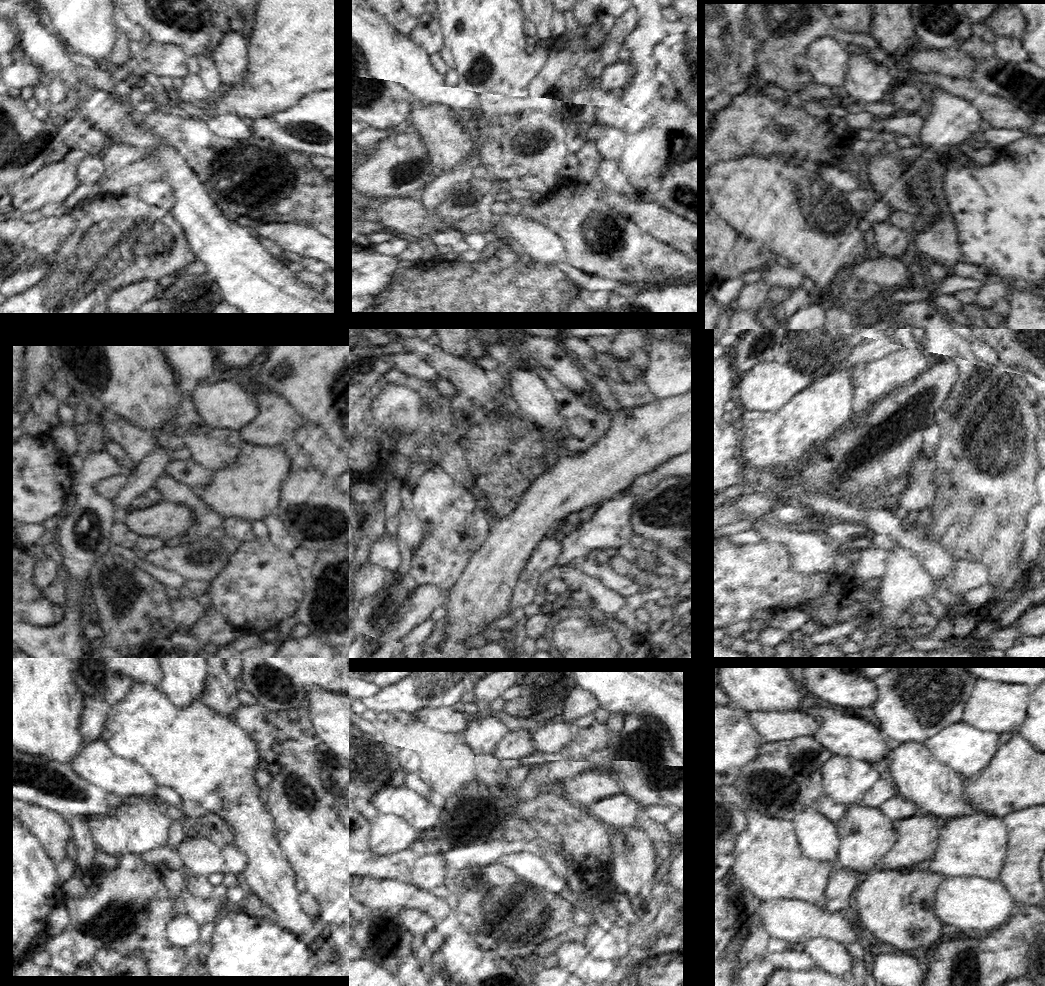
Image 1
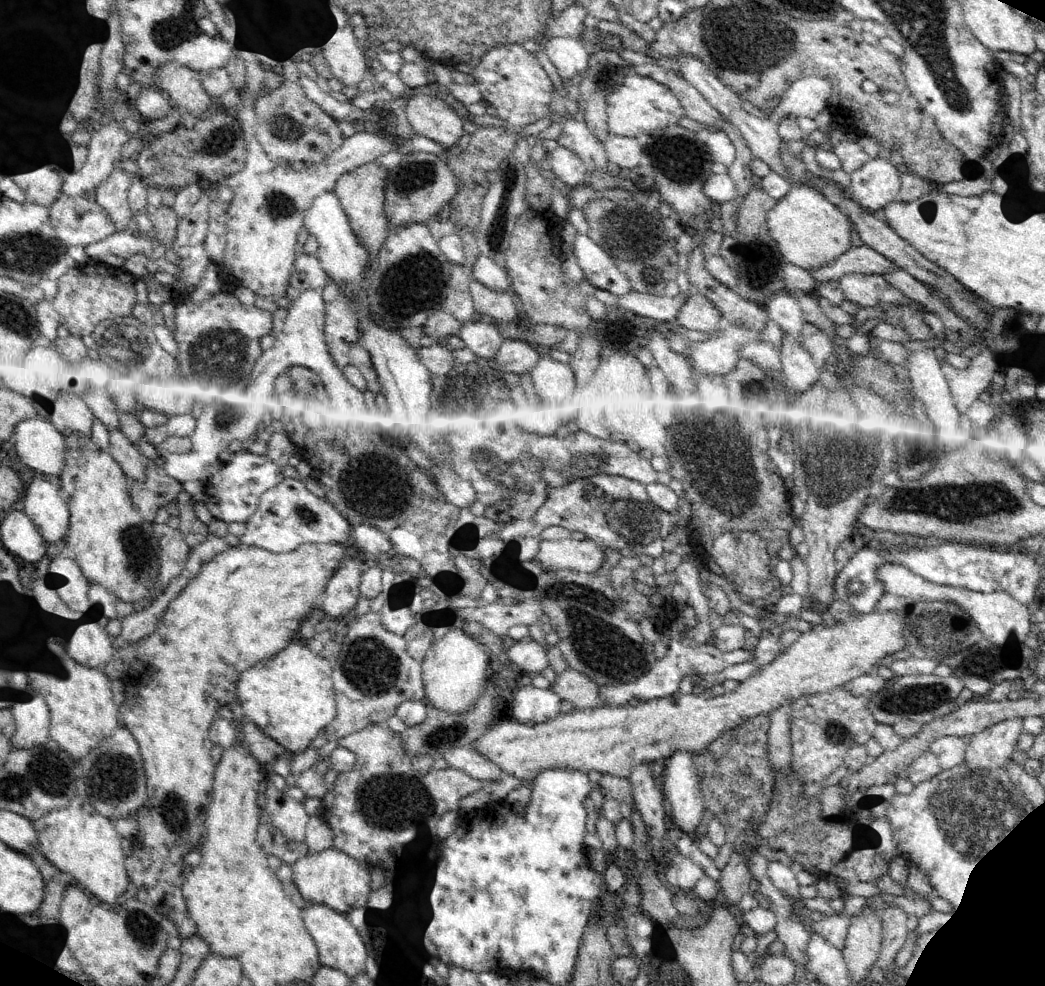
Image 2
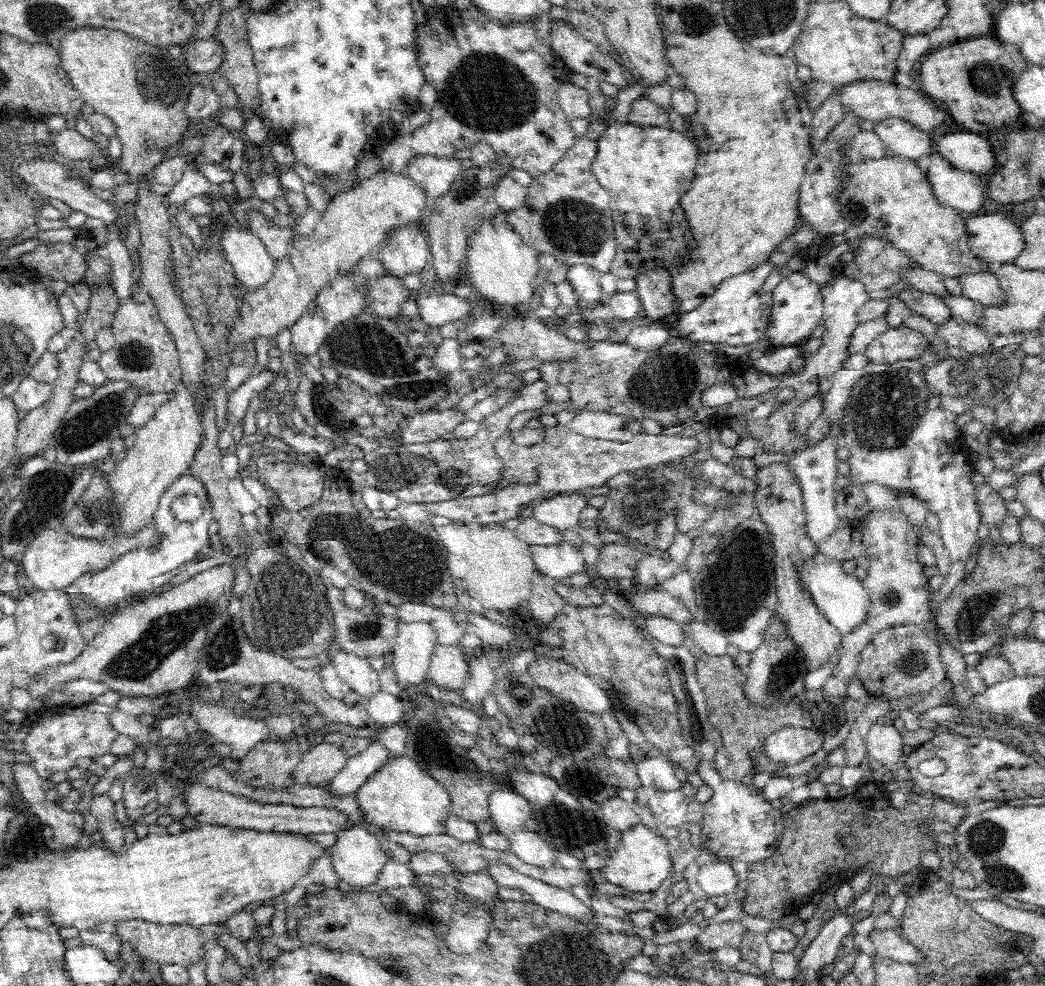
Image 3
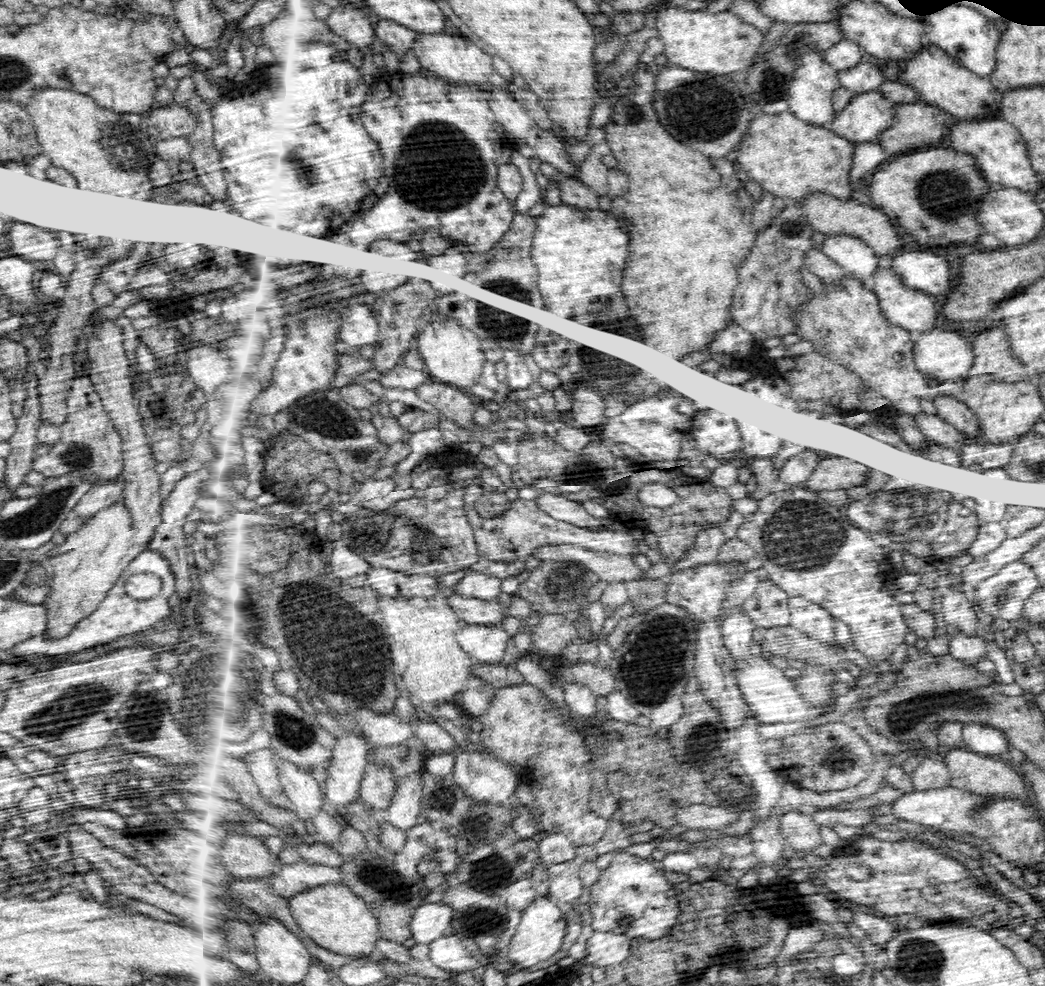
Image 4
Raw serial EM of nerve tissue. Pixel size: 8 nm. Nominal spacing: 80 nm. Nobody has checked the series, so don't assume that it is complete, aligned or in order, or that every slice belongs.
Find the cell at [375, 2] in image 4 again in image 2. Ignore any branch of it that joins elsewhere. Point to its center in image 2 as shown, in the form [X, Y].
[339, 944]

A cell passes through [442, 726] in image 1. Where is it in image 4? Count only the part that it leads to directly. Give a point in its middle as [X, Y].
[468, 610]

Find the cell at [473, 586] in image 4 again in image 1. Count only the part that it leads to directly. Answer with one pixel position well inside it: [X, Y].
[491, 687]

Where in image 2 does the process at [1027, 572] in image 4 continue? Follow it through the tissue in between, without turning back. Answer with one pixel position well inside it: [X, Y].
[78, 221]

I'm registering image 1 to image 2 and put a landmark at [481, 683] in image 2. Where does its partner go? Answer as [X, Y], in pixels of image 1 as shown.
[58, 28]

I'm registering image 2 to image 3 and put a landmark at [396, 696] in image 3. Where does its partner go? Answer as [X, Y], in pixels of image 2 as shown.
[767, 312]

